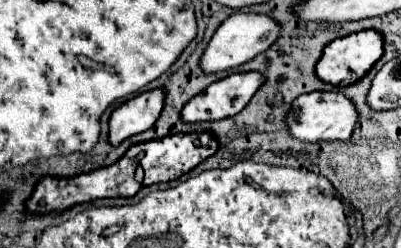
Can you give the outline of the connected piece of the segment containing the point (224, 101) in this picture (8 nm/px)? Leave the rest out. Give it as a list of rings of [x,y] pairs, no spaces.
[[[256,71],[248,73],[232,73],[212,85],[206,91],[192,97],[182,107],[182,121],[198,123],[198,121],[218,121],[240,113],[258,87],[264,83],[264,77]]]

